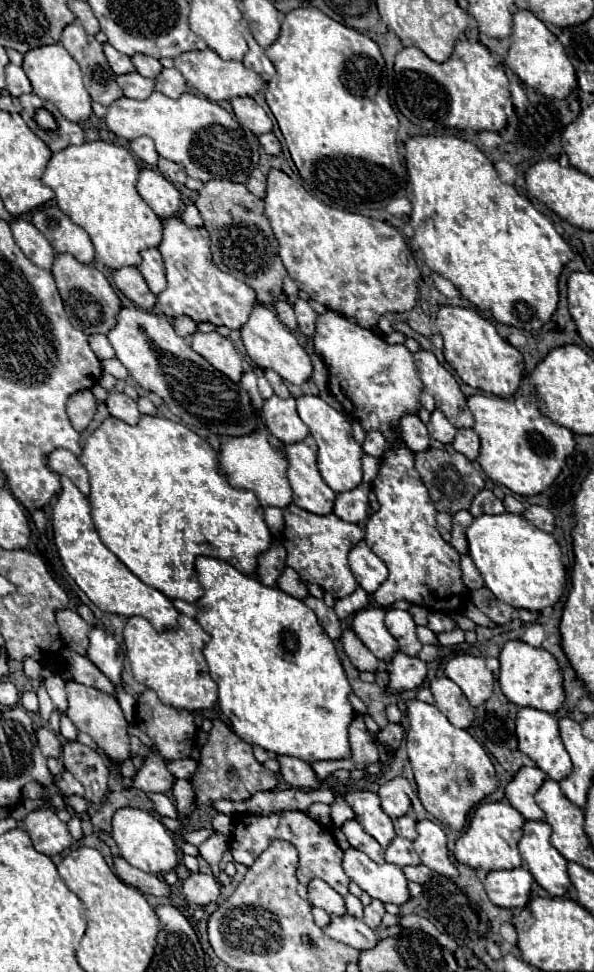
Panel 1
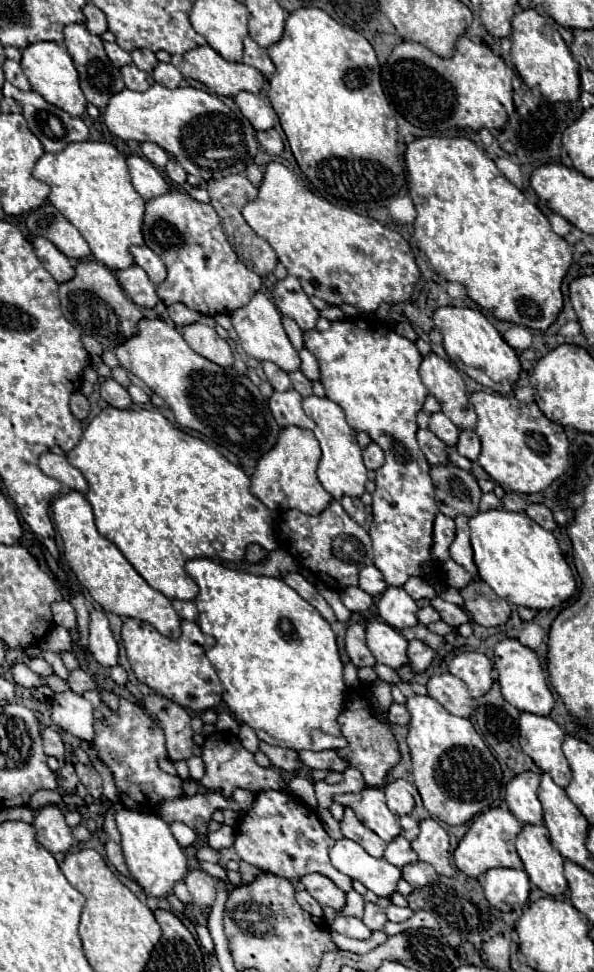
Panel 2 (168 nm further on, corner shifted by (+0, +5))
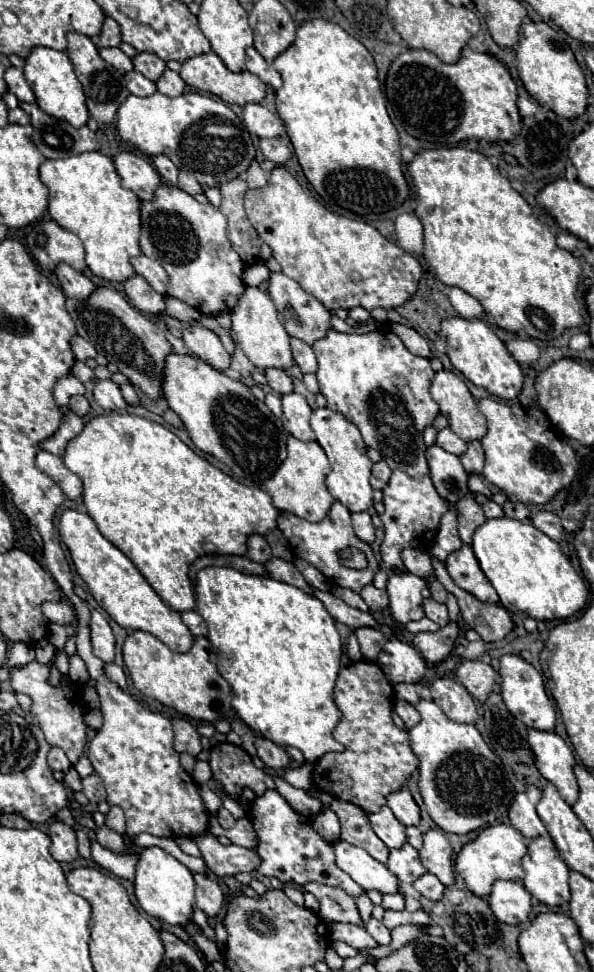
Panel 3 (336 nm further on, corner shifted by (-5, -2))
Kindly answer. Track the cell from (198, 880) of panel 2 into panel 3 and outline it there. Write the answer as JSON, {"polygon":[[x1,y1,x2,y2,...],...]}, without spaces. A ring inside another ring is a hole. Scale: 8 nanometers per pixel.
{"polygon":[[194,874,196,882,196,906,204,910,210,918,220,912,224,906,224,892,216,880,206,874]]}

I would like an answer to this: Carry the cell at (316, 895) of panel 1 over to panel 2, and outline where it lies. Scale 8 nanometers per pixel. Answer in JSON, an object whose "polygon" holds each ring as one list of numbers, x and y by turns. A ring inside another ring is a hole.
{"polygon":[[309,873,303,879,305,889,325,907,333,907,335,911,341,911,345,907,345,893,325,875,319,873]]}

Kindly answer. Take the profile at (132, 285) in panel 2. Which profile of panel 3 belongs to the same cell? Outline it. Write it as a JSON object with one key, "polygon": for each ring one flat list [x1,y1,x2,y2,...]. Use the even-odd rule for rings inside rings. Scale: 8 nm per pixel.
{"polygon":[[142,276,128,278,124,282,124,292,140,312,146,312,146,314,164,312,164,296,156,294]]}

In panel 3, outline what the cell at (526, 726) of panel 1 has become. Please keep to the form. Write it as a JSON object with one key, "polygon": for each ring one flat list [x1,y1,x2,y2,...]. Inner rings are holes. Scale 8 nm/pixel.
{"polygon":[[528,730,528,744,534,752,538,772,552,782,566,804,578,800,578,782,574,776,576,758,570,746,556,732]]}

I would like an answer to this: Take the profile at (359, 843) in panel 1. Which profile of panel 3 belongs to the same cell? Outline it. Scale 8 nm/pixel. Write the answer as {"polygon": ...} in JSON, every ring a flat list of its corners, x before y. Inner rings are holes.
{"polygon":[[334,798,330,804,330,810,338,816,340,826,342,826,342,834,340,838,344,842,350,842,354,846,364,848,372,858,376,858,378,862,386,864,388,860,388,848,386,844,374,834,374,830,370,828,368,816,364,810,360,810,358,806,338,800]]}

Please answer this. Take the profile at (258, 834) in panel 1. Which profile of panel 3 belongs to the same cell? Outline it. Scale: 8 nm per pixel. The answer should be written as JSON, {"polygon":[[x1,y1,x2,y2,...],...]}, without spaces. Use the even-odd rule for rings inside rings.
{"polygon":[[266,790,262,796,254,800,250,810,250,822,258,834,256,850,262,858,262,864,258,868,260,874,274,876,282,882,294,882,298,886,304,886,308,882,338,886,352,898,364,894,364,890,336,866,332,846,324,842,320,834,316,834,316,830,312,830,310,818,294,812,276,790]]}

